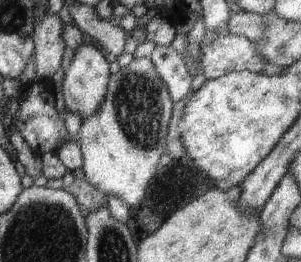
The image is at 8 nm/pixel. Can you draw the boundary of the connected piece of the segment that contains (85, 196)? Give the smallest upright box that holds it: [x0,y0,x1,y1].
[63,169,107,216]

